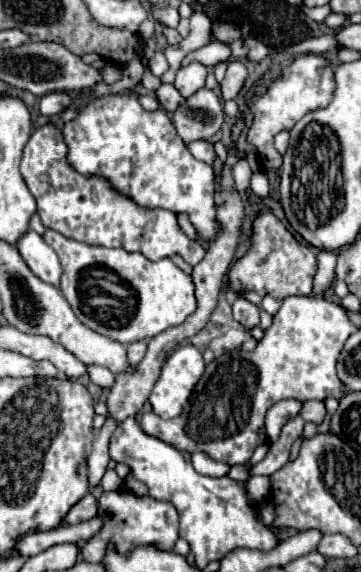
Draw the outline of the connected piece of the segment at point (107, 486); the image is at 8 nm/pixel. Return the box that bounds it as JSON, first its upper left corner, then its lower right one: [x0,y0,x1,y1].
[100,469,122,491]

